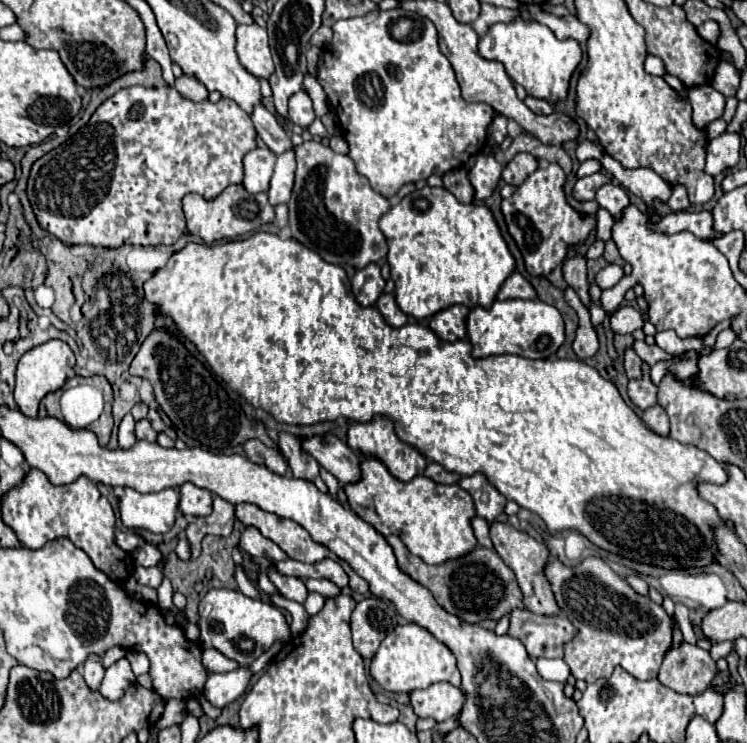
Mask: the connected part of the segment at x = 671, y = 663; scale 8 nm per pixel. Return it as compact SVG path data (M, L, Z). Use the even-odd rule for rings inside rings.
M683 640L681 646L667 652L659 668L659 682L679 694L699 694L711 684L715 674L717 666L709 652Z

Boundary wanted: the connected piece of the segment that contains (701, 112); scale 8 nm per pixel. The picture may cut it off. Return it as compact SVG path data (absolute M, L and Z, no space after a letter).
M709 84L695 86L695 88L689 88L687 94L689 94L689 104L693 106L693 124L697 128L703 130L707 124L723 116L725 96L719 94L713 86Z

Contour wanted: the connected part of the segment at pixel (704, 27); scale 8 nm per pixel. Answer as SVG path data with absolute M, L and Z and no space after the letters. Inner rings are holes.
M707 20L697 28L699 36L707 42L717 42L717 34L719 34L719 24L715 20Z

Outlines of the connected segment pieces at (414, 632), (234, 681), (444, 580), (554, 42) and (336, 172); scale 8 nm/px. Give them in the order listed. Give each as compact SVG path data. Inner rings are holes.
M413 622L399 624L381 642L371 662L371 676L383 690L407 692L407 694L415 688L427 688L435 682L449 682L453 686L461 686L461 678L455 666L453 652L447 648L447 644L439 642L429 630Z
M275 642L263 656L259 656L251 666L239 666L235 668L233 672L223 672L223 674L211 674L205 682L205 688L203 688L203 696L215 706L215 708L223 708L227 706L229 702L237 700L253 674L261 674L267 664L273 660L273 656L281 650L283 642Z
M389 536L387 542L395 550L399 568L409 574L419 584L427 586L435 600L451 614L463 618L465 622L481 622L485 618L499 620L501 616L509 614L513 608L523 608L523 594L517 586L513 570L497 556L495 550L477 546L473 552L467 552L465 556L459 556L457 560L447 560L445 564L427 564L419 556L409 554L405 544L399 536Z
M523 18L511 24L493 24L489 32L479 38L479 54L487 60L501 62L513 82L521 84L529 96L543 98L549 104L567 100L569 80L581 62L581 48L575 40L557 40L547 26L525 22Z
M257 106L251 114L251 120L271 152L281 154L285 148L293 148L295 152L297 174L293 196L289 200L289 228L293 238L317 252L325 262L349 264L357 270L385 258L387 242L377 222L381 214L391 208L391 202L373 192L369 180L355 170L353 160L347 154L337 154L329 146L323 146L315 140L295 146L291 136L265 106Z

